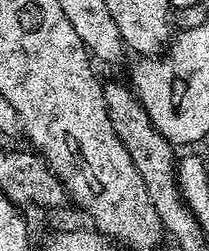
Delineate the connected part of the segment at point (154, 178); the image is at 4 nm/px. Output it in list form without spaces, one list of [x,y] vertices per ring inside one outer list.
[[[105,83],[103,90],[110,122],[118,134],[118,138],[126,146],[130,158],[134,158],[134,164],[138,166],[139,173],[142,174],[142,178],[150,190],[159,214],[179,211],[182,199],[177,183],[177,149],[153,126],[135,93],[125,83],[124,85]]]

